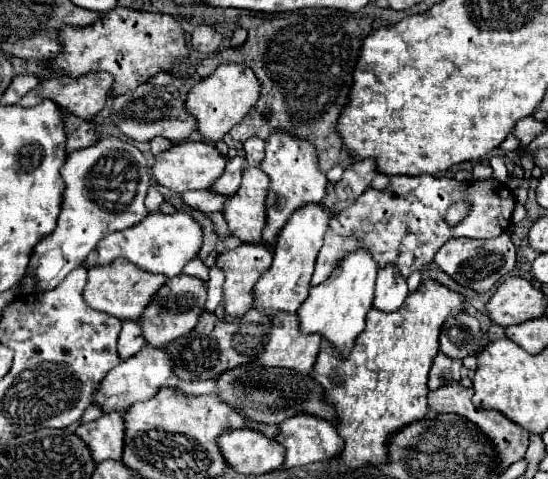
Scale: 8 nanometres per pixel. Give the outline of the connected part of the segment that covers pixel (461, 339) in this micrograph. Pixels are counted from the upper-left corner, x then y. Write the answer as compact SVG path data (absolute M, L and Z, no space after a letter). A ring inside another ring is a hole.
M462 313L456 319L448 319L444 331L440 333L440 351L464 359L468 355L478 355L486 347L486 335L480 329L476 317Z

